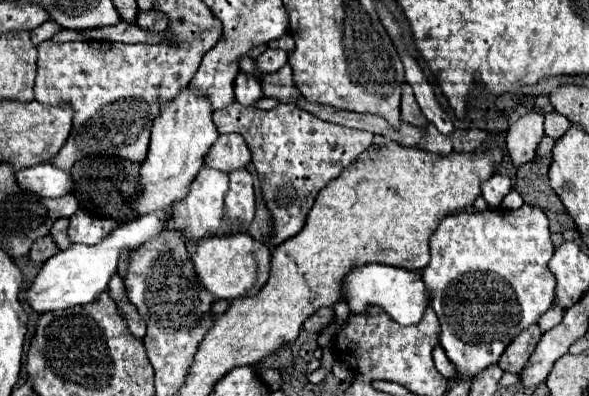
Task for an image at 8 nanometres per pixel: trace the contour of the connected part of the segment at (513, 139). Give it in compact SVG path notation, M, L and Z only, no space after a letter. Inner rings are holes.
M529 113L523 115L517 123L513 123L507 131L507 151L511 157L511 163L515 167L529 163L535 159L537 145L543 137L543 115L541 113Z

